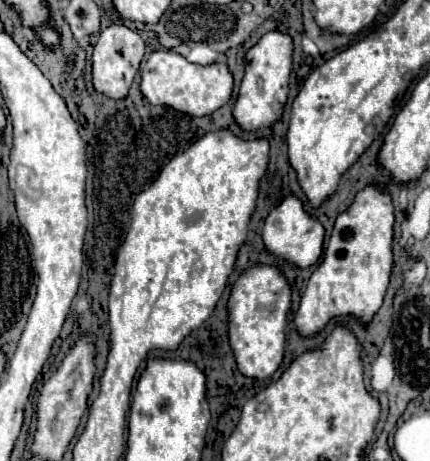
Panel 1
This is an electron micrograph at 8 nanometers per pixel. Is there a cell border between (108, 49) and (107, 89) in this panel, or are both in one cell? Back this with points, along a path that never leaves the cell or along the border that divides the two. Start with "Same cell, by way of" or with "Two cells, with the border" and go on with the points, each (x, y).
Same cell, by way of (115, 66)

